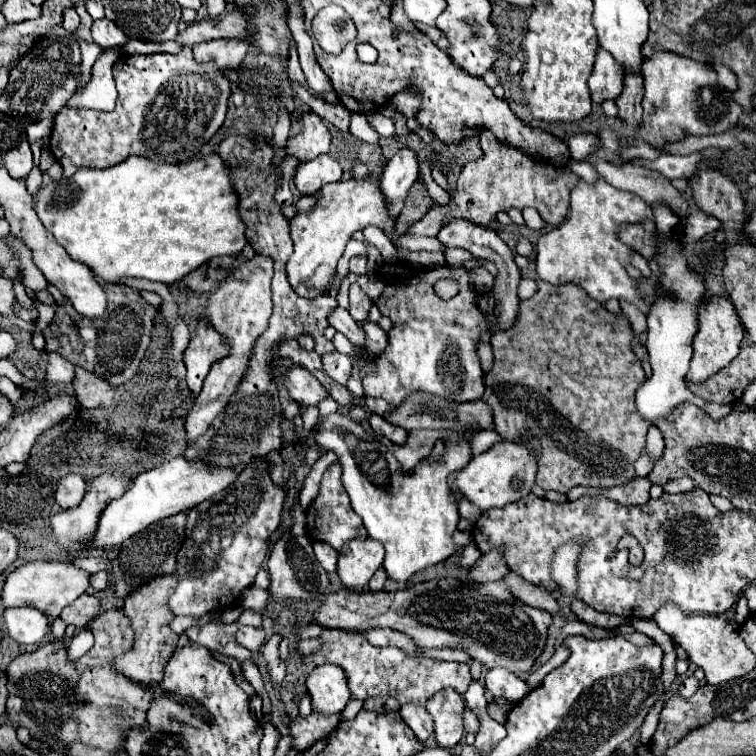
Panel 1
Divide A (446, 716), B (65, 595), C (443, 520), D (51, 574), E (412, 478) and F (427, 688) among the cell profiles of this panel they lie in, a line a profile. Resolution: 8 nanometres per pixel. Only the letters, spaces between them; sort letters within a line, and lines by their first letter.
A
B D
C E
F

